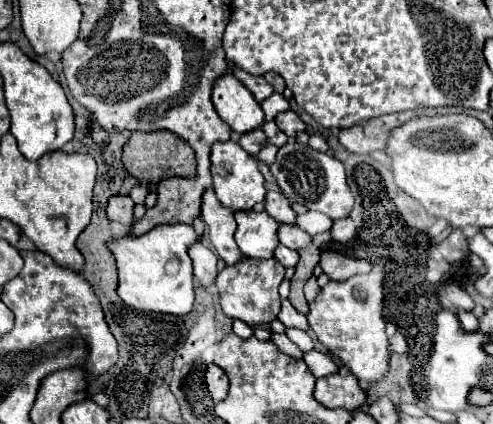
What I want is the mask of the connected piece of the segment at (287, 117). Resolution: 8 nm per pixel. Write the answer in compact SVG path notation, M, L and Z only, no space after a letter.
M292 110L278 114L278 116L276 116L276 124L278 124L278 128L280 128L288 138L294 138L296 134L300 134L300 132L306 130L306 124L304 124L304 122L300 120L300 116L298 116L296 112L292 112Z

